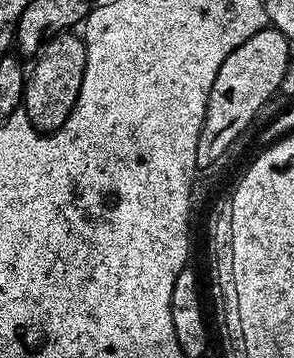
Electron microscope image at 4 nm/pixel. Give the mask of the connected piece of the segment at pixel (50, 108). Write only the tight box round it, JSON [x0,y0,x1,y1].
[22,30,88,133]

